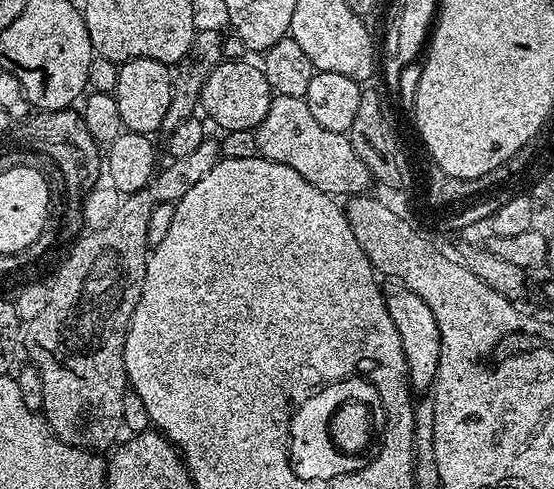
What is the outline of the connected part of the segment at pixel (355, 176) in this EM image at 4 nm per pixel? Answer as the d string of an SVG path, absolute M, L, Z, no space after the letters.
M274 94L270 100L268 116L260 120L254 131L259 155L276 164L291 166L308 184L320 188L320 192L331 196L362 196L372 186L372 179L364 160L356 156L356 148L352 148L349 137L345 134L328 132L328 128L320 128L319 122L312 116L305 98Z

